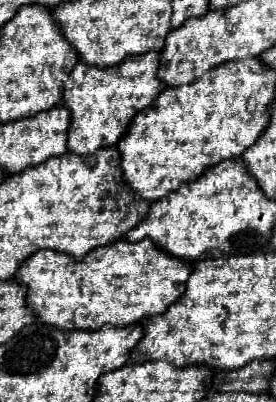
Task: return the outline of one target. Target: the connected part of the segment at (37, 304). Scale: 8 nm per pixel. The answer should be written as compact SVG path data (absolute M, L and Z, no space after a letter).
M152 240L114 244L88 252L82 260L70 254L38 250L16 272L16 280L28 286L28 306L34 314L62 330L100 330L104 324L126 326L164 314L186 290L192 262L180 262L160 250Z

